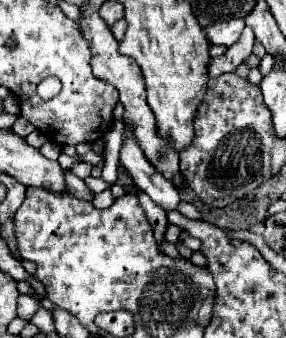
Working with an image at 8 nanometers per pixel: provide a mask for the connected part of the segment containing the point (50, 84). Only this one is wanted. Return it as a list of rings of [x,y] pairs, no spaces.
[[[48,77],[37,86],[37,94],[43,100],[49,100],[59,94],[61,88],[61,81],[57,77]]]

